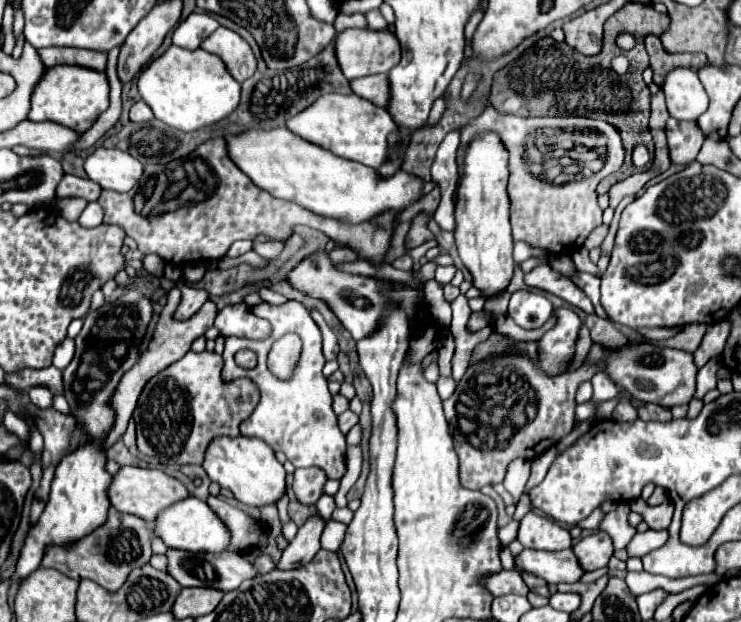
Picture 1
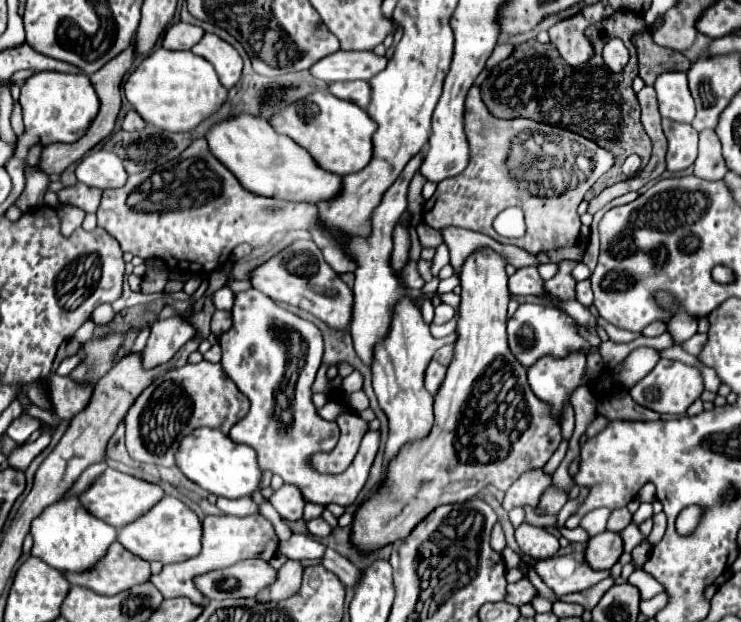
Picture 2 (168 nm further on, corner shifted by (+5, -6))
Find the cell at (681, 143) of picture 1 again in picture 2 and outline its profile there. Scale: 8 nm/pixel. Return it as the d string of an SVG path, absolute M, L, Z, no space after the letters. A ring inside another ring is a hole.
M663 119L663 131L669 141L667 169L683 171L697 159L697 131L687 123Z

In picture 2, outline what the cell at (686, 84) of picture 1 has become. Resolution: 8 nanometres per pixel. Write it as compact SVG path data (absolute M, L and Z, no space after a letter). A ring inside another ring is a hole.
M669 71L661 73L655 79L655 91L659 101L661 117L679 121L679 123L691 123L695 117L695 103L687 87L687 75L681 71Z

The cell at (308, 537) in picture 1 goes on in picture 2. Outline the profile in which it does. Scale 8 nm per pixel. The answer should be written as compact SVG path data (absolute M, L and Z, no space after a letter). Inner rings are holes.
M287 561L277 575L277 583L273 583L273 587L267 587L265 591L261 591L261 595L257 595L259 603L267 603L267 601L281 601L281 599L289 599L293 597L299 587L301 587L301 575L303 575L303 567L299 561Z

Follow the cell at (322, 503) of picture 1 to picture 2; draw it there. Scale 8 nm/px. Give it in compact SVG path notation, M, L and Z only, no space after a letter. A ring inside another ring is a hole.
M317 517L317 519L313 519L313 521L307 523L307 531L313 533L313 535L317 535L317 537L325 537L325 533L331 533L333 527L327 525L321 517Z

